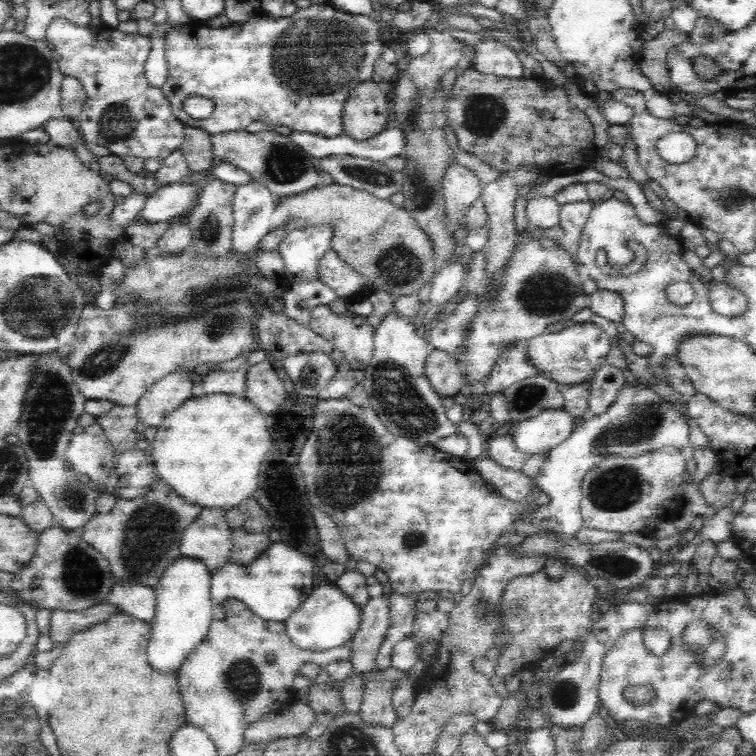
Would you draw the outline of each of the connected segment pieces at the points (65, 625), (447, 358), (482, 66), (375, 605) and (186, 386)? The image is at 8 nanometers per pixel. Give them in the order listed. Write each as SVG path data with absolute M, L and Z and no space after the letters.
M98 604L80 612L52 610L50 619L50 636L53 646L62 648L74 634L86 630L98 622L104 622L116 614L122 614L122 609L112 604Z
M432 349L425 363L426 376L442 398L462 392L463 380L455 355Z
M485 38L476 48L474 60L471 64L481 74L499 78L523 77L524 66L522 66L515 50L492 38Z
M372 598L362 610L358 632L353 636L350 665L354 675L368 675L375 670L376 656L390 626L389 599Z
M194 372L172 373L152 385L136 402L138 421L158 428L172 411L182 406L194 388Z

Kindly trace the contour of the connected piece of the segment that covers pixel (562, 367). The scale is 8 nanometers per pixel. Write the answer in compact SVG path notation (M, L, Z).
M592 322L574 323L561 332L528 339L524 345L529 362L541 370L543 376L555 379L558 386L562 384L582 384L594 377L599 366L606 364L606 356L610 352L610 337L602 328Z

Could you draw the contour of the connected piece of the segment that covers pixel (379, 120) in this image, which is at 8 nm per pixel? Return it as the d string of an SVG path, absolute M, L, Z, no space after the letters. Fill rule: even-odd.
M377 79L360 82L347 99L342 116L344 135L361 141L386 130L392 103L378 87Z

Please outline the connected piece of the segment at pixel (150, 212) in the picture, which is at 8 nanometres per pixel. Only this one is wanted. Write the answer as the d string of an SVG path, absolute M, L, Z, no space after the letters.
M178 182L157 190L145 200L138 221L166 222L182 219L196 204L202 192L200 185L182 185Z

